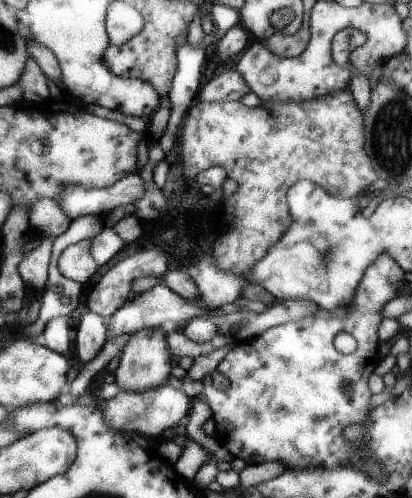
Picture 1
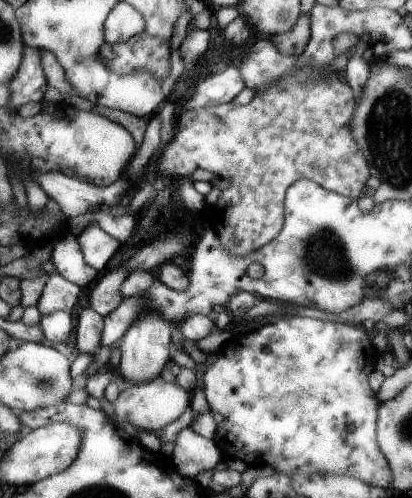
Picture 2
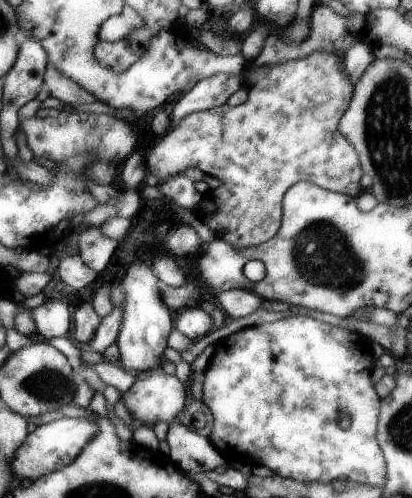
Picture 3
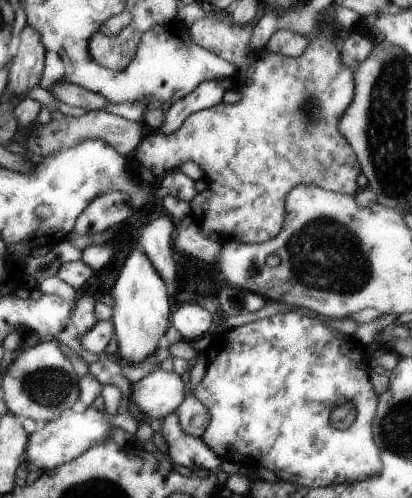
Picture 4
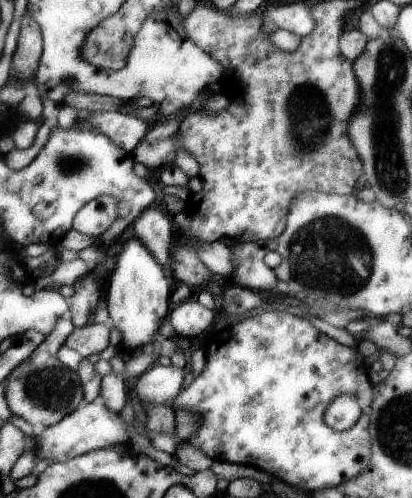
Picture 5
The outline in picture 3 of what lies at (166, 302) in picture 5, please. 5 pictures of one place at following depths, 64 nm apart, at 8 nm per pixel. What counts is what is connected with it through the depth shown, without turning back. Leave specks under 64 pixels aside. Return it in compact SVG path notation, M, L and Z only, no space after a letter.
M137 260L131 264L125 280L121 286L125 286L125 298L123 298L123 322L121 322L121 332L117 346L121 350L121 364L133 372L145 372L153 366L161 366L161 360L165 360L165 350L167 350L167 340L171 336L171 330L177 328L177 320L171 308L165 306L159 286L159 278L151 270L149 264L143 260Z

